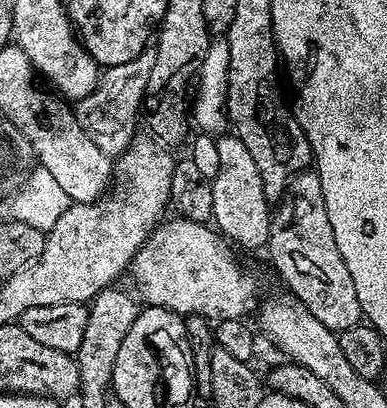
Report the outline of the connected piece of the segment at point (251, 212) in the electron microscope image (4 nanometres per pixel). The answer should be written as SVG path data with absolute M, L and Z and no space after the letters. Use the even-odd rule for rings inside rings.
M237 134L219 135L216 151L220 157L220 170L212 182L212 220L219 233L231 236L240 247L265 249L270 242L271 205L264 194L264 182L260 182L260 169L248 151L248 146ZM270 207L270 208L269 208ZM227 232L227 233L226 233Z

